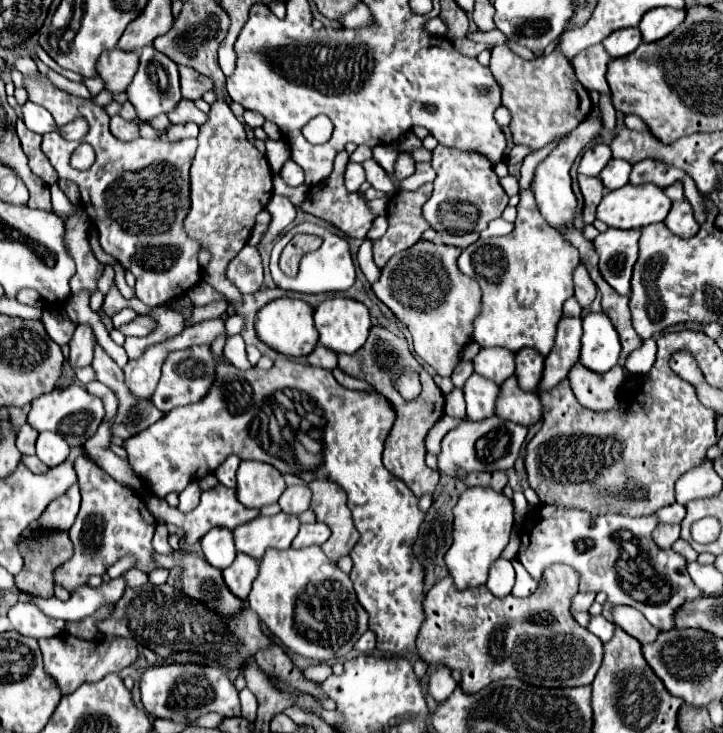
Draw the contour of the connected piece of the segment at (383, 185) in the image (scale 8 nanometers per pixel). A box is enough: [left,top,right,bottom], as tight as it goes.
[362,158,396,192]

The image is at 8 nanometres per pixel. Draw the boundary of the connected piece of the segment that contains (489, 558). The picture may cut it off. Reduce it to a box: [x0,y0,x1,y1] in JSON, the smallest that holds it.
[444,486,514,590]

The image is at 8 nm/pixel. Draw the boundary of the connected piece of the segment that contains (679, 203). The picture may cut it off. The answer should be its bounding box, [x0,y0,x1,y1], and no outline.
[664,198,698,238]

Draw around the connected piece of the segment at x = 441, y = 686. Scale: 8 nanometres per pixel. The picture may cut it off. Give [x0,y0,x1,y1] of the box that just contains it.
[430,668,458,702]

